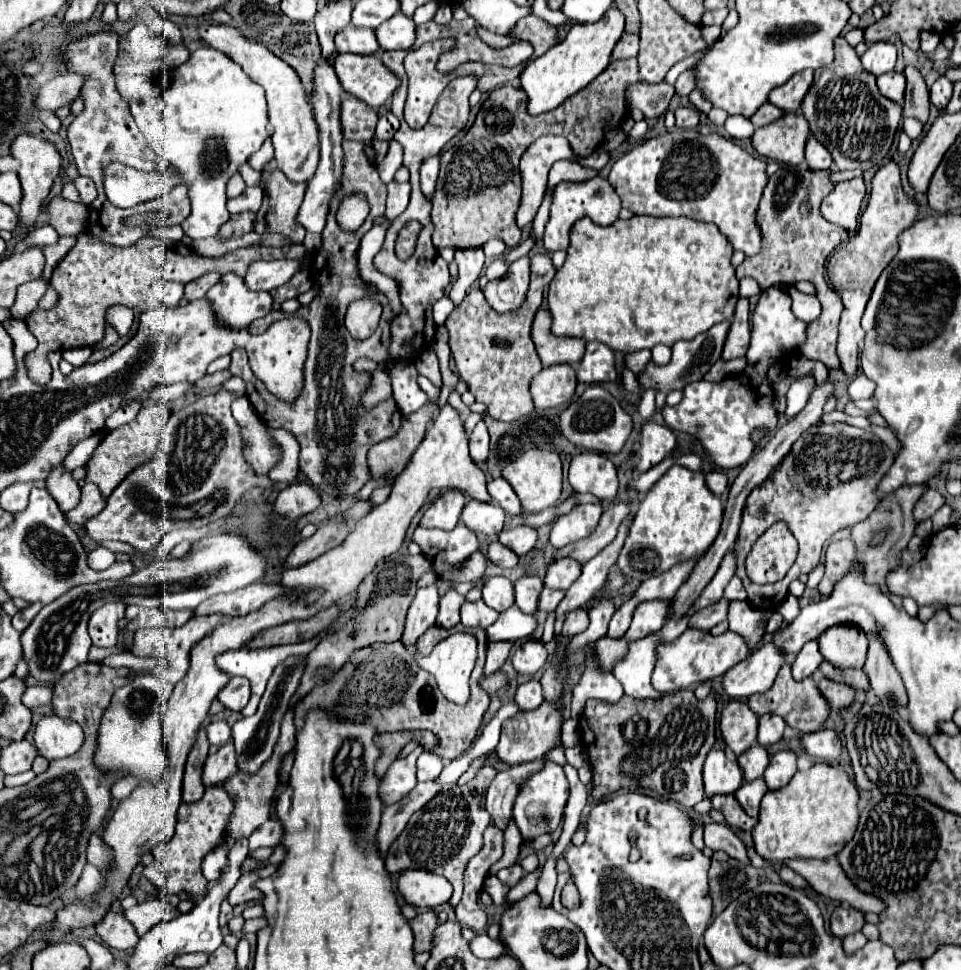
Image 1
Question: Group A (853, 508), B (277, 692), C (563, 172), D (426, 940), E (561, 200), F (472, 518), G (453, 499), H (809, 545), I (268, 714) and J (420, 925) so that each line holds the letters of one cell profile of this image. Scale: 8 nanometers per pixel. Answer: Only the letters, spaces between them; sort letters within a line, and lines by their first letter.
A H
B I
C
D J
E
F
G

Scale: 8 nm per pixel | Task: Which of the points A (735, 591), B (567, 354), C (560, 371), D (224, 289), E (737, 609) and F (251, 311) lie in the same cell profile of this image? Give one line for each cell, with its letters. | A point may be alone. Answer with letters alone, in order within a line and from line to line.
A
B
C
D F
E

